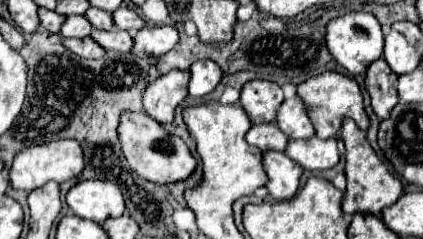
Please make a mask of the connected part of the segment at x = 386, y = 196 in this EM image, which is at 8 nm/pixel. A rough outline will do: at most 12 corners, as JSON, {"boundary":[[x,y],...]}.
{"boundary":[[354,120],[346,144],[346,214],[374,214],[404,192]]}

